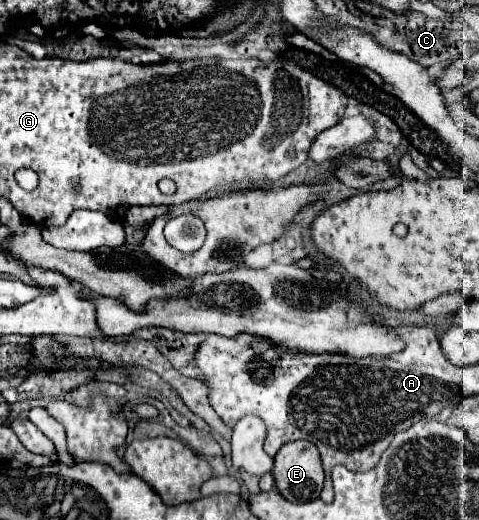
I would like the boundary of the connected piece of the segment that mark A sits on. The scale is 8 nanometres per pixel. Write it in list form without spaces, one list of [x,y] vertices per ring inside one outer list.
[[[396,327],[396,337],[404,341],[404,349],[398,351],[398,353],[390,353],[390,355],[382,355],[378,357],[378,363],[368,363],[368,365],[360,365],[358,359],[350,357],[350,355],[340,355],[340,353],[306,353],[306,351],[288,351],[286,347],[282,345],[274,345],[274,341],[266,339],[266,337],[258,337],[258,335],[248,335],[248,333],[242,333],[242,335],[236,335],[236,337],[222,337],[222,335],[216,335],[216,333],[206,333],[206,339],[198,345],[196,353],[194,353],[194,365],[196,369],[200,371],[202,375],[202,381],[208,385],[208,399],[210,399],[210,405],[214,407],[214,411],[218,413],[218,417],[228,425],[228,427],[234,427],[242,417],[246,415],[256,415],[264,421],[266,425],[266,441],[264,441],[264,451],[274,457],[276,451],[284,445],[284,443],[290,443],[290,441],[298,441],[298,439],[304,439],[304,441],[310,441],[318,447],[318,453],[322,457],[322,467],[324,467],[324,473],[326,473],[326,481],[324,481],[324,489],[320,493],[320,499],[324,503],[332,503],[332,497],[334,497],[334,491],[332,491],[332,485],[330,485],[330,471],[336,467],[336,465],[344,465],[346,469],[350,471],[368,471],[376,465],[376,461],[380,459],[380,455],[384,453],[384,449],[390,445],[392,437],[400,431],[406,431],[410,429],[410,425],[414,425],[416,421],[420,419],[426,419],[426,417],[434,417],[438,415],[444,407],[450,405],[450,401],[454,405],[458,405],[458,401],[462,399],[462,391],[460,391],[460,385],[454,383],[454,365],[444,357],[442,349],[440,349],[440,343],[434,339],[434,329],[432,327]]]

